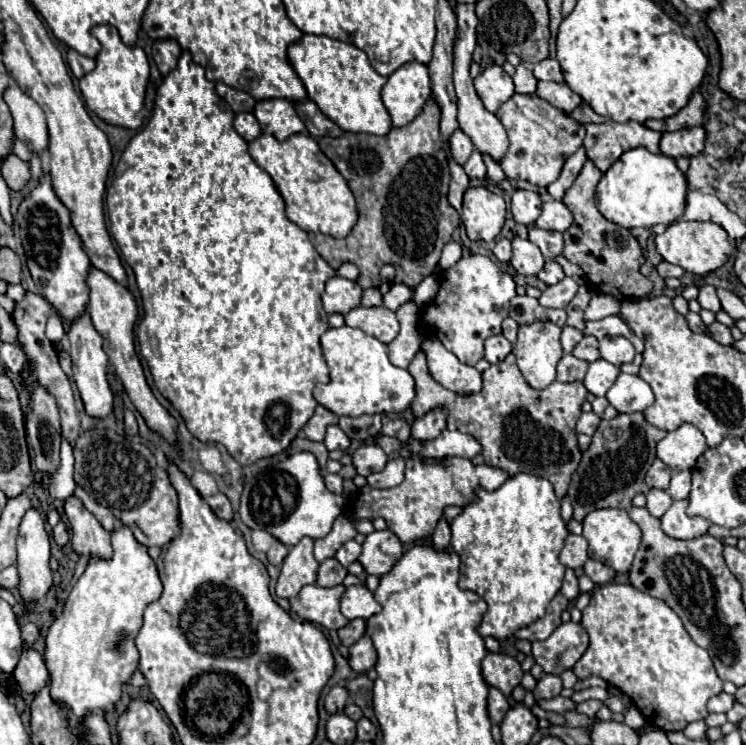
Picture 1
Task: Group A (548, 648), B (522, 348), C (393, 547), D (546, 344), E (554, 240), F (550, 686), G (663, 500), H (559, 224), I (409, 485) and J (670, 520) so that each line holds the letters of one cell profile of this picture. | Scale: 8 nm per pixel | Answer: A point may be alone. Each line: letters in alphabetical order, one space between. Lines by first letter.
A
B D
C
E
F
G
H
I
J

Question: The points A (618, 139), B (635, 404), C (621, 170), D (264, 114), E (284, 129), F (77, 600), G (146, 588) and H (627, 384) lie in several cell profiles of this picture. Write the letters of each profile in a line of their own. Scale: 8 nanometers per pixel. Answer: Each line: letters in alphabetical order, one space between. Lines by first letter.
A
B H
C
D E
F G

